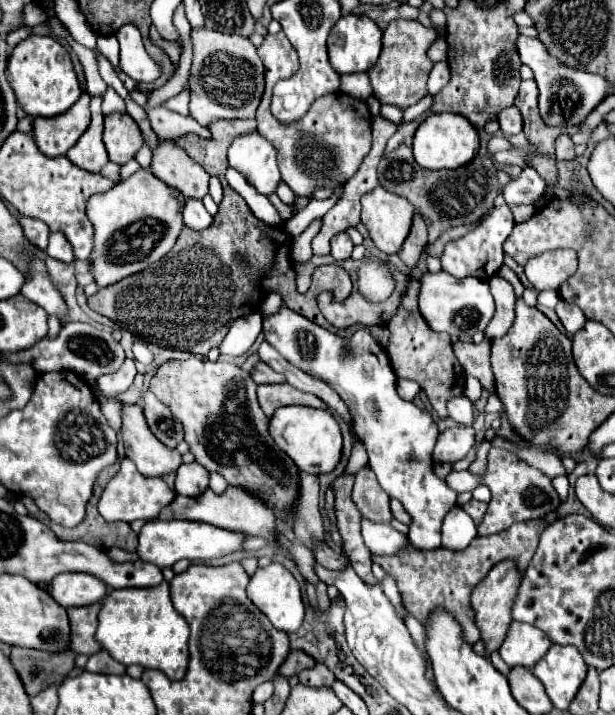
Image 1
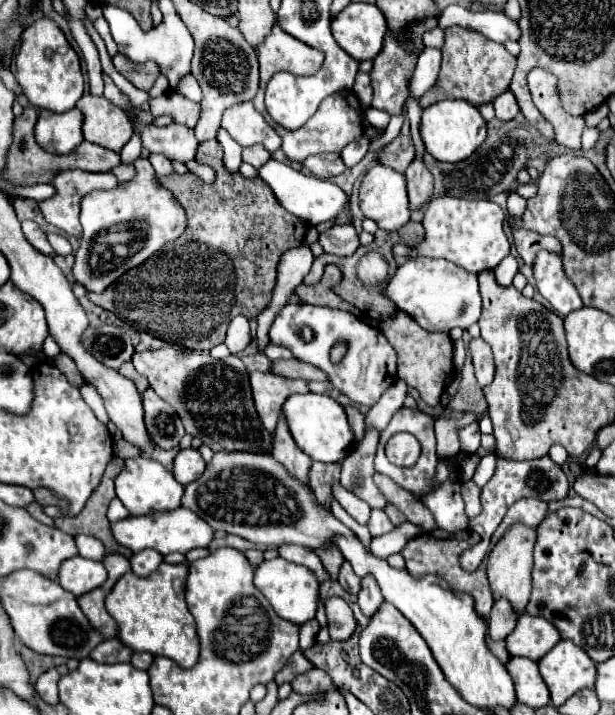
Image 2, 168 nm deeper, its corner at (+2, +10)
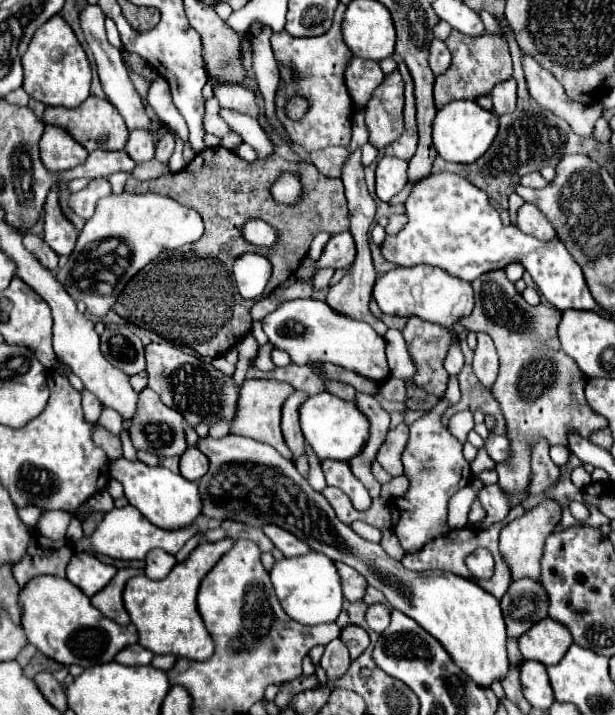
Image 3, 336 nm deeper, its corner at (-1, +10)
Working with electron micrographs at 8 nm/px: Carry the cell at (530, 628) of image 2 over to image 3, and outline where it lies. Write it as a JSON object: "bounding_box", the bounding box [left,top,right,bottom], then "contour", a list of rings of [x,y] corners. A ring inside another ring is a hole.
{"bounding_box":[519,619,573,665],"contour":[[[543,619],[535,623],[523,637],[519,637],[519,649],[525,661],[539,661],[543,665],[557,665],[569,647],[573,637],[567,627],[555,619]]]}

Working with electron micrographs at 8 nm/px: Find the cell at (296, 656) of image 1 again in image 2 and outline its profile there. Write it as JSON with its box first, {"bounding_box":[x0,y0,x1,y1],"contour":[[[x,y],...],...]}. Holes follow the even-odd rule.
{"bounding_box":[276,651,314,685],"contour":[[[296,651],[296,653],[292,653],[292,657],[290,657],[288,663],[284,665],[284,669],[280,669],[280,671],[276,673],[276,683],[280,685],[280,683],[284,683],[284,681],[292,681],[296,675],[300,675],[300,673],[312,669],[312,667],[314,667],[314,665],[302,655],[302,651]]]}

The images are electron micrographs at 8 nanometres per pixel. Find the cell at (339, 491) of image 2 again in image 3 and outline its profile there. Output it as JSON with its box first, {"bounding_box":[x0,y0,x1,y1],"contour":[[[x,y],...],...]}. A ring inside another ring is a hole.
{"bounding_box":[321,459,371,511],"contour":[[[323,459],[321,465],[323,465],[327,485],[341,489],[351,499],[355,509],[363,511],[363,509],[367,509],[371,505],[371,495],[367,493],[363,483],[351,473],[351,467],[349,467],[347,461]]]}

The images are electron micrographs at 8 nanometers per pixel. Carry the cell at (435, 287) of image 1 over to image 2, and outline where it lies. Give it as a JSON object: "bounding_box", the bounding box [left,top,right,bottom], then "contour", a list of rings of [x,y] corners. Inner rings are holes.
{"bounding_box":[384,257,482,331],"contour":[[[416,257],[398,267],[384,291],[398,309],[412,315],[426,331],[450,331],[452,327],[470,327],[478,321],[482,299],[478,291],[478,275],[460,269],[444,259]]]}

